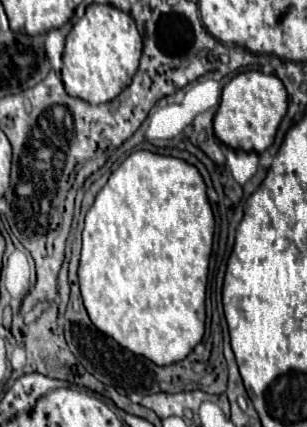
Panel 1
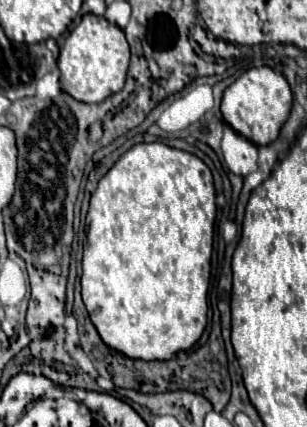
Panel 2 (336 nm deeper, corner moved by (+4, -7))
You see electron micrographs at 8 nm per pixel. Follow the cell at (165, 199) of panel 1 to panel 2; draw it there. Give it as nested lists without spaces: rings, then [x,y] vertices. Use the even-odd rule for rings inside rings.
[[[139,143],[131,147],[125,155],[119,157],[119,161],[109,169],[109,173],[99,181],[99,187],[91,197],[91,207],[87,213],[89,231],[87,231],[87,245],[83,249],[81,295],[93,325],[97,327],[101,339],[109,347],[133,359],[165,361],[165,359],[171,359],[177,351],[189,349],[197,343],[197,339],[201,337],[207,325],[207,289],[209,289],[209,279],[211,279],[215,215],[217,215],[217,205],[215,205],[215,185],[213,185],[211,169],[197,155],[173,149],[163,143]]]

